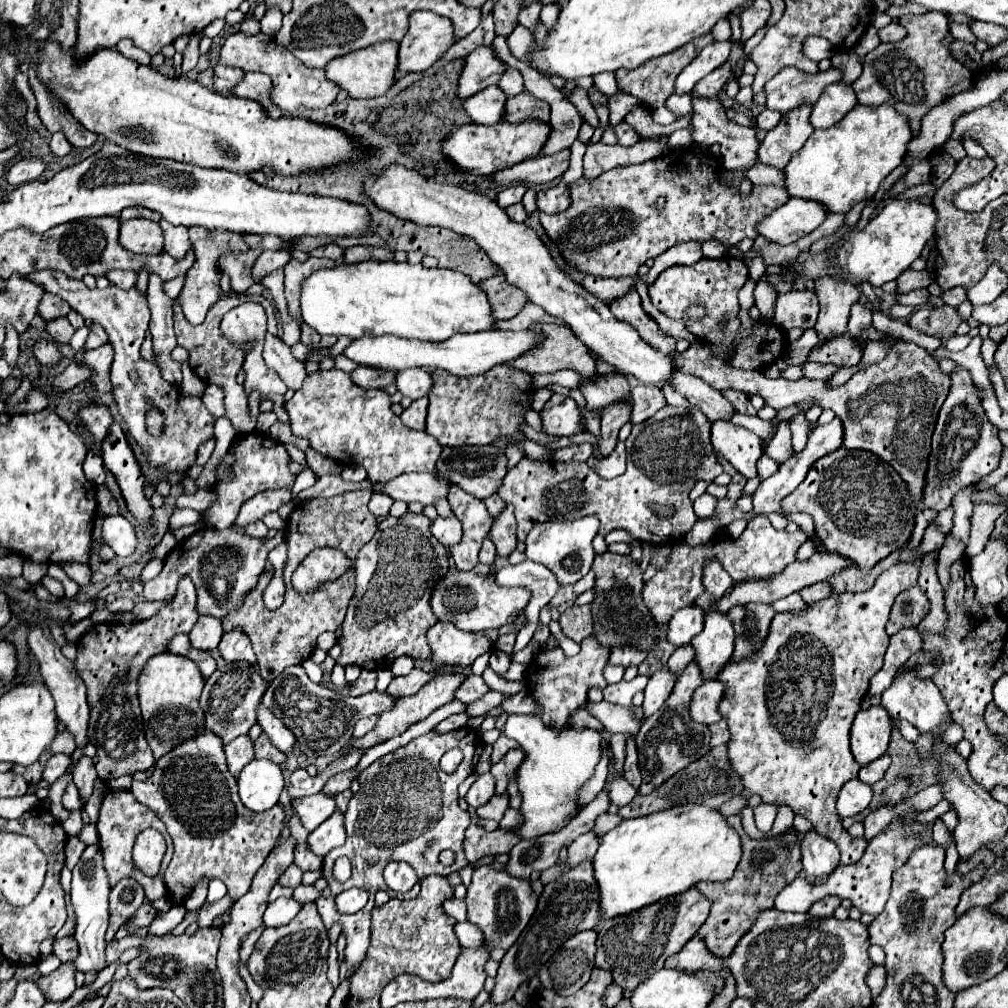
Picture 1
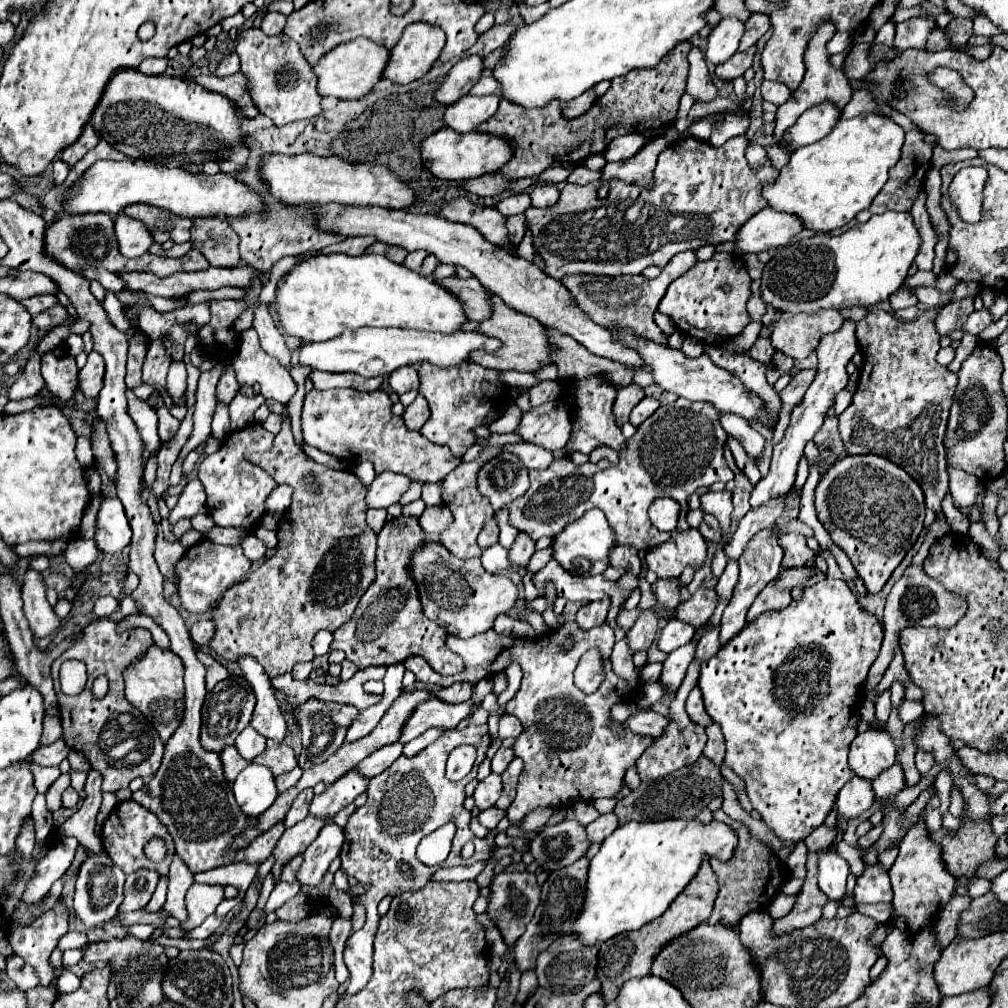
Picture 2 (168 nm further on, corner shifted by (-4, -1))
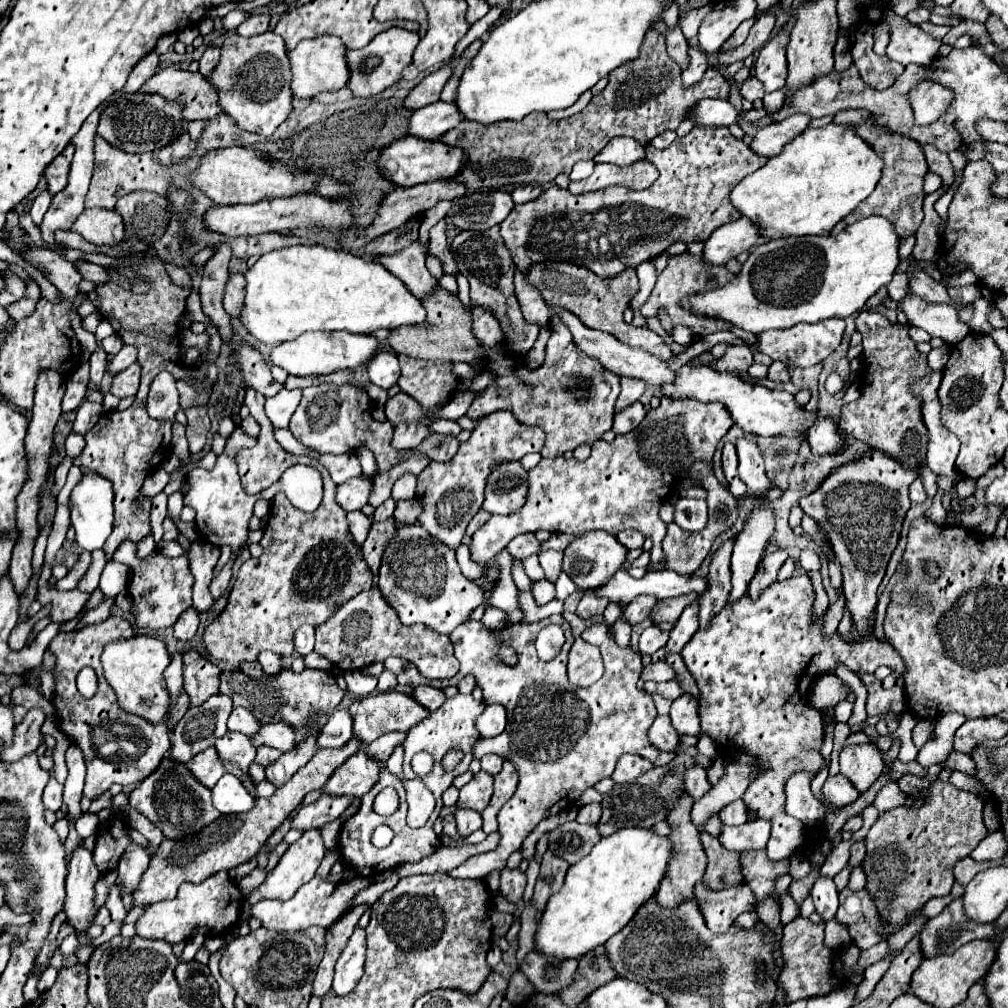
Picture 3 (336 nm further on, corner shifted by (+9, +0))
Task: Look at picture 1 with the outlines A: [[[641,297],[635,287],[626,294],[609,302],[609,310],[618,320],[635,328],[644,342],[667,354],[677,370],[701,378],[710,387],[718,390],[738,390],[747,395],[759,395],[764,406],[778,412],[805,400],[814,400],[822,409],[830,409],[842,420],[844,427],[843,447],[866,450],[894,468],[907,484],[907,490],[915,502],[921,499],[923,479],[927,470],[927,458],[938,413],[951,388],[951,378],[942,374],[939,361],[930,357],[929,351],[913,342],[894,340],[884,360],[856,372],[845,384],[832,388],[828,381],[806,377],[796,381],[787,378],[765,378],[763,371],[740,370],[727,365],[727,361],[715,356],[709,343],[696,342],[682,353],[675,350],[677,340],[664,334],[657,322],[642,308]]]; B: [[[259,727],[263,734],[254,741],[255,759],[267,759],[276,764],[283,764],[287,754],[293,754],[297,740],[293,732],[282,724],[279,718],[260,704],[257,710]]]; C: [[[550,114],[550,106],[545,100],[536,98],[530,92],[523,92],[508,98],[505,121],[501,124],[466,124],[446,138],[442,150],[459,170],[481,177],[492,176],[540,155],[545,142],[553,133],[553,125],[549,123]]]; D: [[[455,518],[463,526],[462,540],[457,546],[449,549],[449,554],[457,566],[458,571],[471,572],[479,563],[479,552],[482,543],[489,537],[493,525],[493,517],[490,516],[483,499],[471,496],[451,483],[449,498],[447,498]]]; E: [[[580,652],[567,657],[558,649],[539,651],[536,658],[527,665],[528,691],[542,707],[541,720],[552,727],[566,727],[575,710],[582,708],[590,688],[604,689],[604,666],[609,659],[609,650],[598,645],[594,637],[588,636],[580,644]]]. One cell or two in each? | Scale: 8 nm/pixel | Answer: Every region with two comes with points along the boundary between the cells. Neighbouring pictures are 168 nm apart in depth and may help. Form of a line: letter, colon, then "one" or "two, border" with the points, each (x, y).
A: one
B: two, border (263, 733), (274, 744), (286, 754)
C: two, border (505, 121), (515, 123), (524, 119), (534, 118), (548, 123)
D: one
E: one

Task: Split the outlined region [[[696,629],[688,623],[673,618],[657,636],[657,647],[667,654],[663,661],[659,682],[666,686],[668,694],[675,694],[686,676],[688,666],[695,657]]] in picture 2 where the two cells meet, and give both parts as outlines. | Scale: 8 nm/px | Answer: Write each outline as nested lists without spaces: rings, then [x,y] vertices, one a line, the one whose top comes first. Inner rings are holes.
[[[673,618],[671,621],[667,622],[666,627],[664,627],[660,635],[657,636],[657,647],[663,653],[673,653],[678,647],[690,643],[695,633],[696,629],[694,629],[694,627],[677,618]]]
[[[693,638],[690,643],[678,647],[673,653],[667,654],[665,661],[663,661],[659,682],[666,686],[668,694],[675,694],[675,691],[680,687],[686,676],[688,666],[695,657],[696,647],[697,638]]]

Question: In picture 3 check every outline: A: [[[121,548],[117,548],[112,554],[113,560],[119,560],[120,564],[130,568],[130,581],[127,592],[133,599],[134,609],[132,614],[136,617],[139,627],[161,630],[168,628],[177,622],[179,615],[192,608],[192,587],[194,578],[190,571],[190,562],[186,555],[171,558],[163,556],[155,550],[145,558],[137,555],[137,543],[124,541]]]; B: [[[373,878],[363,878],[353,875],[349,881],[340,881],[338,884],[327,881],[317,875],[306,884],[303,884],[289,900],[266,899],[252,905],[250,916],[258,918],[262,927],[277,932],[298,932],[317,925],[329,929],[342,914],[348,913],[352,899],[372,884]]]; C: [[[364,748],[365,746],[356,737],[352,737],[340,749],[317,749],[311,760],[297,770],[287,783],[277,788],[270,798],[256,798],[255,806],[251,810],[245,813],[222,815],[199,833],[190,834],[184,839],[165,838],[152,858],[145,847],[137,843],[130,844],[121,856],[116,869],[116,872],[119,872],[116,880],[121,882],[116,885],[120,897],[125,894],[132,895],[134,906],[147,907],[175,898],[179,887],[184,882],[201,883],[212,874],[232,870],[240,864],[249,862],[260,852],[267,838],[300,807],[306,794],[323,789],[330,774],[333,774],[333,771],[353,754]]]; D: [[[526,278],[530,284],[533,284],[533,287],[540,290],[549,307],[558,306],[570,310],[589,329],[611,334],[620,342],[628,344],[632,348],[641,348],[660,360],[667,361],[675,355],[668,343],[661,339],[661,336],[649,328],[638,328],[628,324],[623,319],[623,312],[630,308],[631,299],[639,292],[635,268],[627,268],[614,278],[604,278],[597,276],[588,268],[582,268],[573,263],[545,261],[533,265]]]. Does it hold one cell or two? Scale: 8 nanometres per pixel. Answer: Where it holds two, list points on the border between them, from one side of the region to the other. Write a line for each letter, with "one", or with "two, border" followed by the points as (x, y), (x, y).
A: one
B: one
C: two, border (151, 858), (140, 876), (132, 894)
D: one

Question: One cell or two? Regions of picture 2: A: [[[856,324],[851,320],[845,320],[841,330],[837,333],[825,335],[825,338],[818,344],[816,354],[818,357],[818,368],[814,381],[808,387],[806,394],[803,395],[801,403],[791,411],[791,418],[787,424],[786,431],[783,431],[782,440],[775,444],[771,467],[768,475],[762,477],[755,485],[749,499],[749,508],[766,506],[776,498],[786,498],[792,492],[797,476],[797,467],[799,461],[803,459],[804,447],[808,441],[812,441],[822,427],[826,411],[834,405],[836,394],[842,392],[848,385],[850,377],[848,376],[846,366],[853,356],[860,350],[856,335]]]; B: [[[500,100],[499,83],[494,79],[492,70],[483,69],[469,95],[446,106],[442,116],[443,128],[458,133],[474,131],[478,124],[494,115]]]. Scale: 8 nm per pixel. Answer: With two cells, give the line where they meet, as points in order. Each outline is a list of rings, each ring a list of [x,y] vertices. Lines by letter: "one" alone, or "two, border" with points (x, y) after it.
A: one
B: two, border (469, 94), (484, 95), (493, 93), (499, 96)

